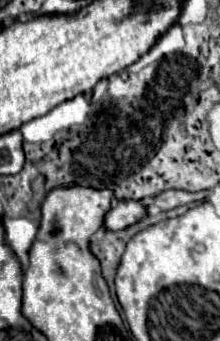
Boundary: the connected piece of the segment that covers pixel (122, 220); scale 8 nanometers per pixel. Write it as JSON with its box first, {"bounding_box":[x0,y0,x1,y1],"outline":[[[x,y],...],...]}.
{"bounding_box":[105,201,147,231],"outline":[[[119,201],[105,215],[105,227],[111,231],[121,231],[121,229],[141,221],[145,215],[147,215],[147,209],[141,201]]]}

